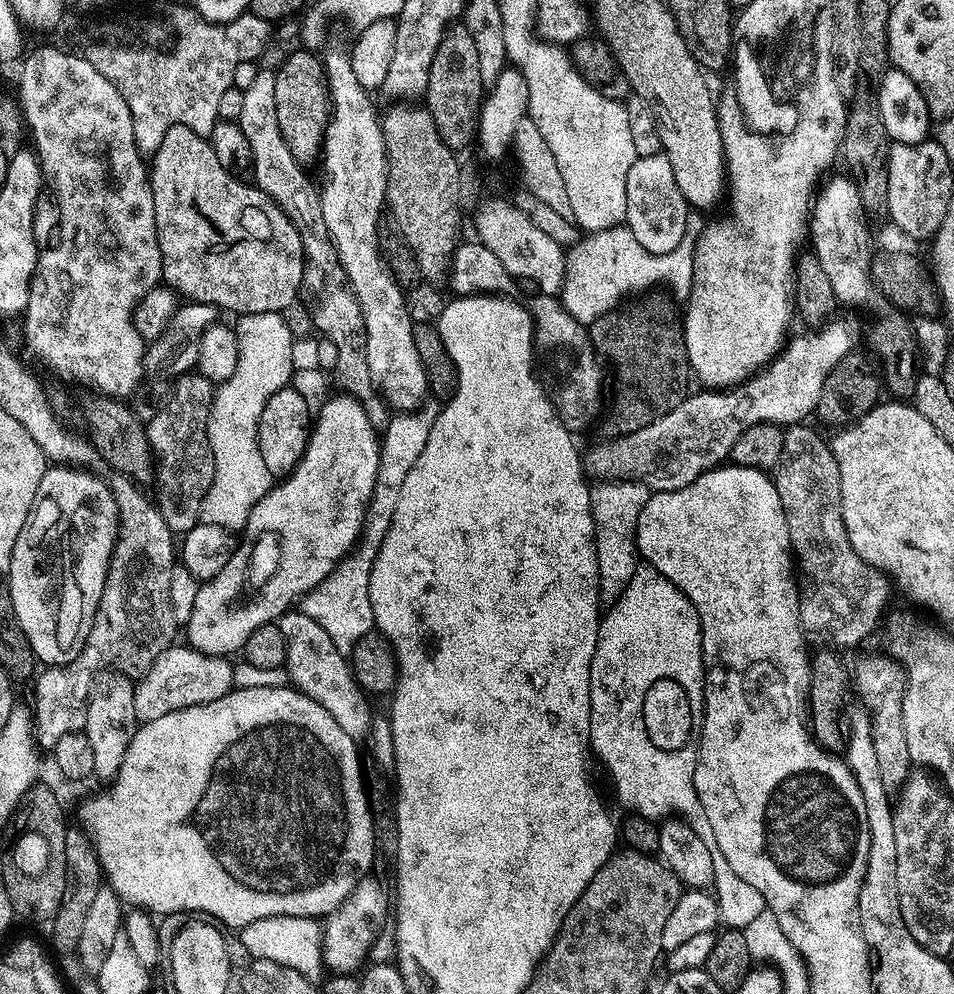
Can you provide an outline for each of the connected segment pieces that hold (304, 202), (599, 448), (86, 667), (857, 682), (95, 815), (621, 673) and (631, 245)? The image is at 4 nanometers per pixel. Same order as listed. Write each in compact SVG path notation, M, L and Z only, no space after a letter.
M275 71L260 72L248 84L248 89L244 92L244 97L240 100L240 117L238 123L249 143L251 152L250 172L256 175L254 179L255 187L260 188L267 196L275 202L283 211L286 208L316 208L320 203L320 193L317 185L312 185L310 181L304 177L305 169L294 158L294 154L290 154L290 150L286 146L286 142L282 138L282 132L278 130L278 114L274 110L274 82L276 81Z
M829 322L823 328L805 331L805 336L793 335L785 343L780 355L752 379L727 390L700 390L697 396L689 394L681 404L674 406L674 410L650 422L650 426L613 435L613 440L604 440L601 444L594 445L582 456L585 476L596 482L633 480L635 484L644 484L652 492L673 492L682 486L690 486L690 482L697 480L703 472L723 465L731 457L732 444L738 442L738 438L743 432L750 430L750 426L791 426L807 421L807 416L811 417L815 413L822 386L826 386L826 378L832 373L834 366L838 366L838 362L842 362L842 358L854 348L851 334L836 323Z
M117 475L116 481L110 484L110 489L113 498L116 500L116 510L118 513L118 535L115 537L115 544L112 547L112 557L108 563L108 573L106 574L106 582L102 590L102 598L98 602L98 610L94 614L94 622L90 626L90 634L84 643L84 649L78 654L78 658L74 658L71 662L63 666L48 666L43 669L35 677L36 680L36 708L34 707L34 732L38 737L39 743L45 746L51 746L58 742L58 738L62 738L62 734L67 732L78 732L84 726L84 710L88 698L88 689L90 687L90 677L101 671L112 669L118 672L123 672L126 676L139 678L146 674L146 670L150 670L150 666L154 666L154 658L158 658L158 654L162 654L167 648L173 647L176 636L176 627L178 621L174 614L174 606L170 602L170 578L172 577L172 570L174 567L174 544L172 548L172 540L174 540L174 533L166 526L166 522L162 518L162 514L156 511L155 503L151 499L148 500L139 492L137 485L129 480L127 476Z
M870 656L854 668L854 690L860 696L863 706L868 710L866 718L871 726L871 741L877 755L878 770L881 771L882 784L889 792L899 791L911 775L912 759L906 744L905 722L902 704L907 688L906 672L903 665L882 656Z
M291 686L283 688L236 688L228 692L222 698L218 698L209 704L202 706L190 706L186 710L174 710L174 714L166 714L162 718L154 718L141 723L136 729L134 738L126 750L126 756L120 768L117 770L114 779L109 783L109 788L105 792L100 792L97 796L92 796L80 808L80 820L83 831L87 832L88 839L92 842L92 849L96 851L96 857L100 859L100 870L107 887L113 888L117 896L125 905L131 906L136 910L143 910L149 914L157 914L161 917L172 915L174 912L188 912L197 914L205 912L205 917L219 922L228 930L239 930L250 922L258 918L268 918L270 916L310 916L313 918L323 918L329 916L335 908L345 900L348 895L358 886L358 882L373 871L372 863L376 860L376 824L372 821L372 808L368 805L368 792L364 789L364 776L360 773L360 752L357 741L353 740L318 702L314 702L309 696L303 696Z
M647 562L641 563L637 567L635 574L628 580L626 590L622 590L620 599L611 601L612 608L603 613L600 617L600 629L598 630L598 642L594 650L594 658L590 662L590 742L591 751L608 767L608 772L612 775L612 784L616 787L616 796L629 809L629 813L637 816L645 816L647 820L657 822L665 818L679 818L685 820L698 838L706 842L706 846L715 849L714 829L710 826L710 821L706 819L706 810L702 810L702 802L698 802L698 794L694 790L694 770L696 769L696 752L700 749L700 731L704 721L704 651L702 650L702 626L698 618L698 610L666 578L657 568L652 568Z
M621 226L589 232L567 249L562 303L579 324L584 325L587 320L592 320L596 312L604 312L604 308L608 308L608 304L612 304L612 300L616 300L616 296L620 296L620 292L632 284L665 280L688 288L688 248L684 248L677 259L650 257L637 247L637 240L628 227Z

